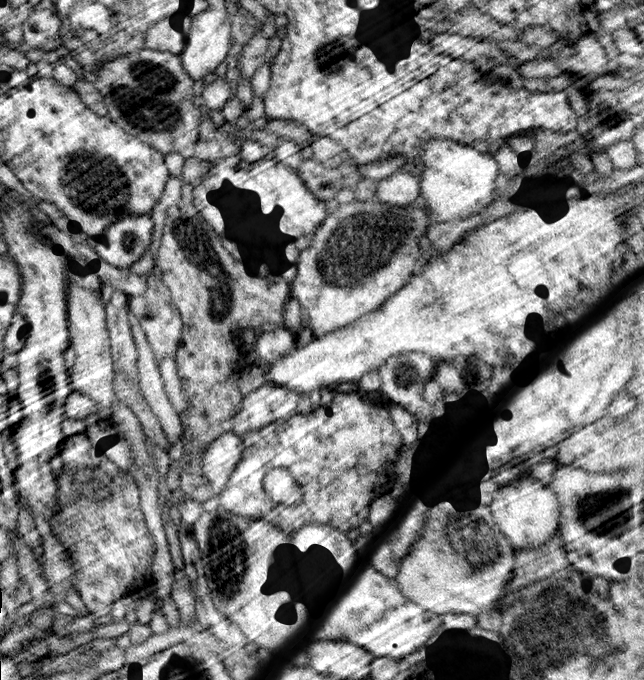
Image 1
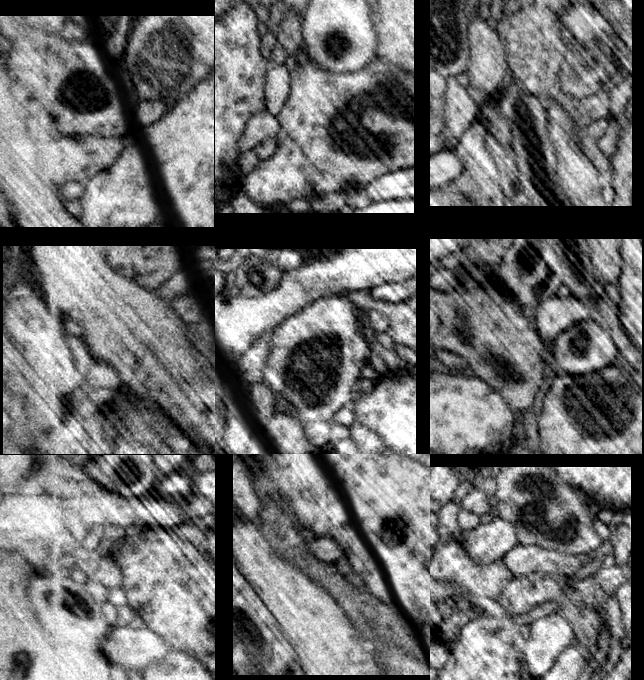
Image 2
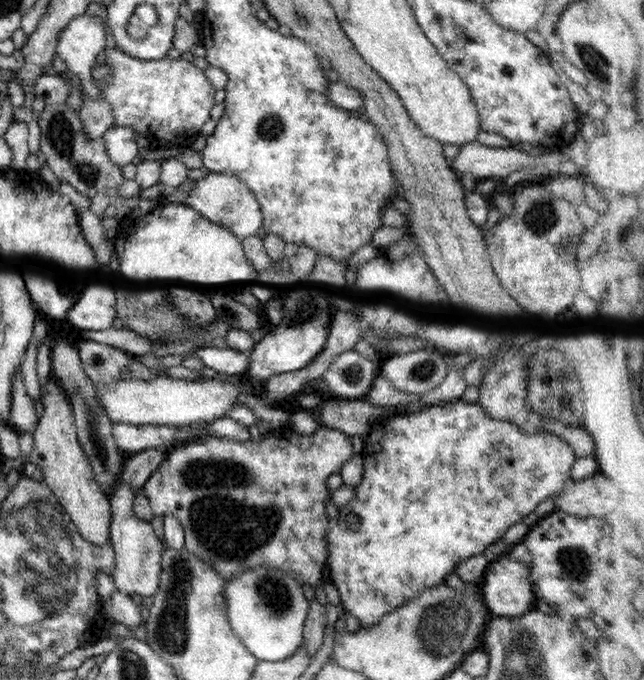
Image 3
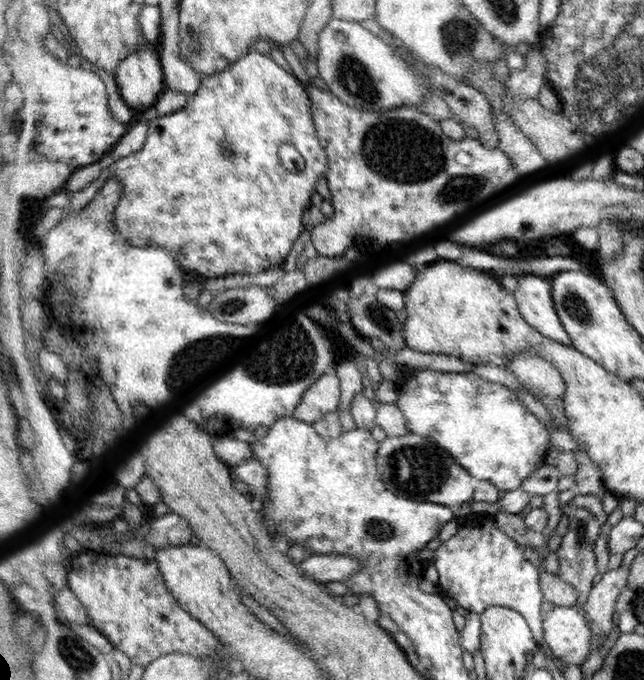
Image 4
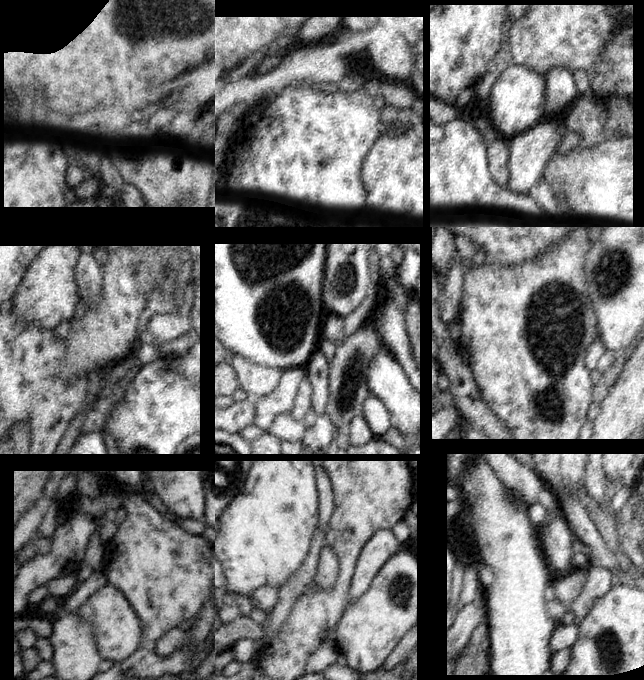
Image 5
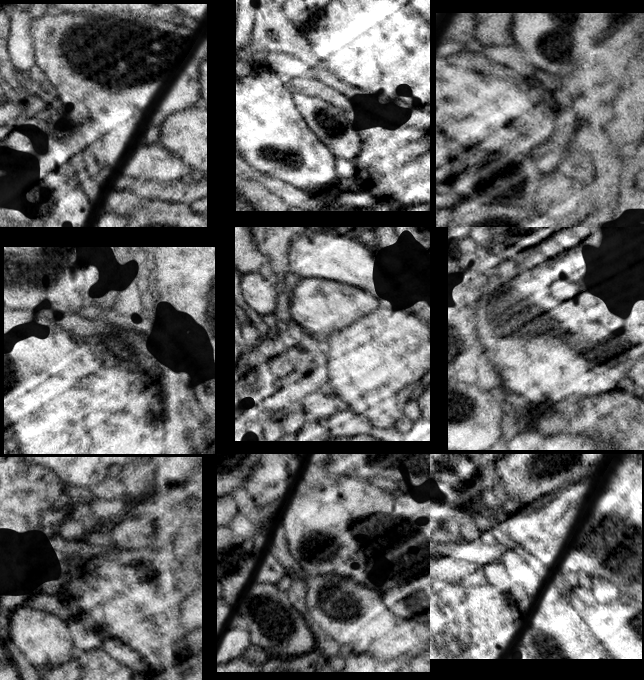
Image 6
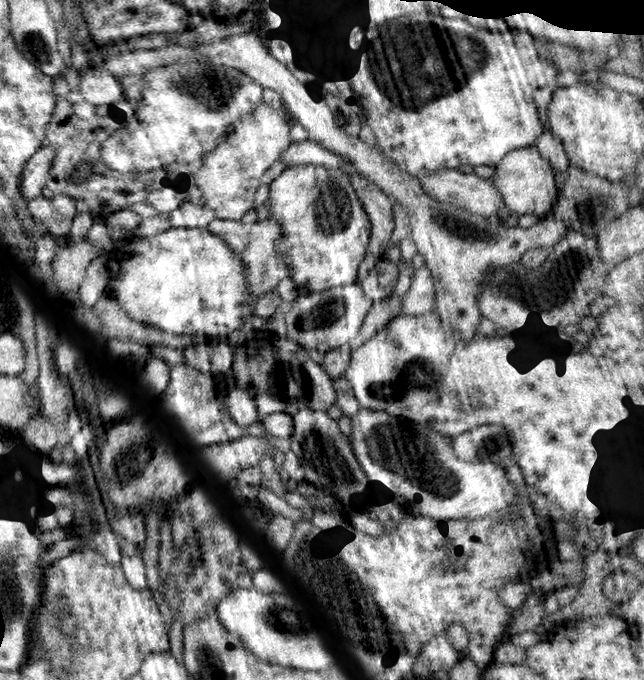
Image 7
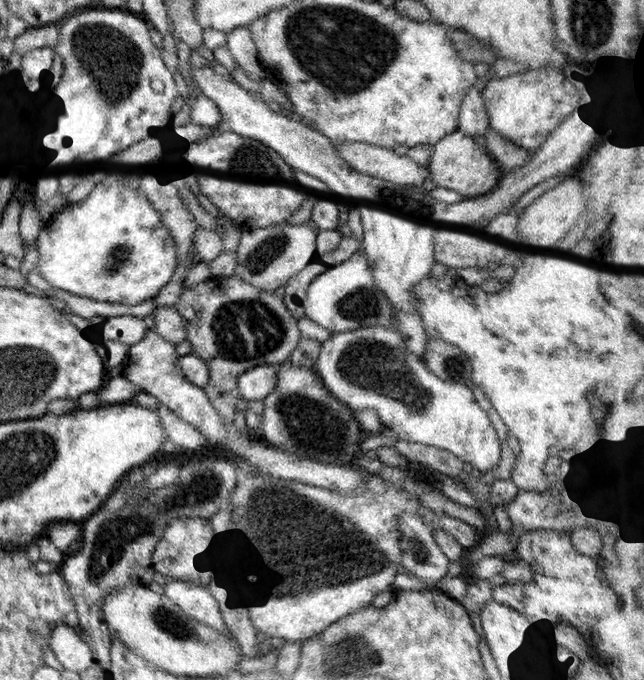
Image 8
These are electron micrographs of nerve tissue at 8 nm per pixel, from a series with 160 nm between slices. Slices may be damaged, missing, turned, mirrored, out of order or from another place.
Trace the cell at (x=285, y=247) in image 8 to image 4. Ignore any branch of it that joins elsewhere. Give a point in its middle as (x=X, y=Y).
(x=323, y=395)

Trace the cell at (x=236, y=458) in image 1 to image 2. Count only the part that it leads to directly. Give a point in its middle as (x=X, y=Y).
(x=460, y=110)

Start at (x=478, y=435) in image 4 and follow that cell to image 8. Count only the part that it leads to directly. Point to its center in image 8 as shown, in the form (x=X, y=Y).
(x=108, y=249)

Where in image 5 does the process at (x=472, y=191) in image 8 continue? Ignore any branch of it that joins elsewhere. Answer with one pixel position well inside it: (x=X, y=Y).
(x=47, y=293)

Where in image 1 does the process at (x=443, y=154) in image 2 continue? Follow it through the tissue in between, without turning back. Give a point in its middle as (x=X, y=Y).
(x=271, y=403)

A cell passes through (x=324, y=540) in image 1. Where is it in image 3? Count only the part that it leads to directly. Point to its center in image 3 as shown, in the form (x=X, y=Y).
(x=268, y=610)

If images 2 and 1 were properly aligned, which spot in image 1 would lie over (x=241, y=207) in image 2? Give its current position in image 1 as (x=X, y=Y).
(x=408, y=407)

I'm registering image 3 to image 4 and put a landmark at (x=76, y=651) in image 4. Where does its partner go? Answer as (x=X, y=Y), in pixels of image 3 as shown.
(x=591, y=59)

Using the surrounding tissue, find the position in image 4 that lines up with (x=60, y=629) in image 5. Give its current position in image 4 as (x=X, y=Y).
(x=505, y=675)

